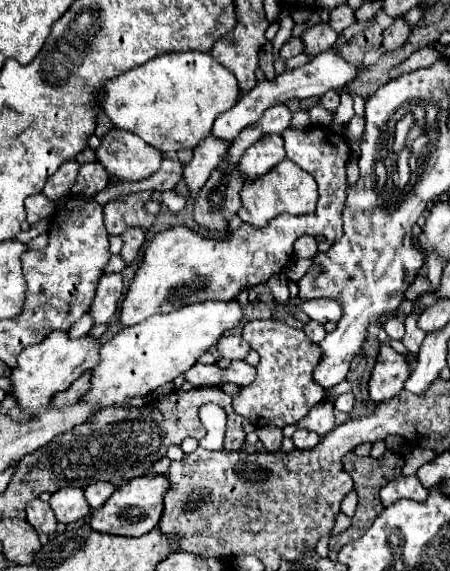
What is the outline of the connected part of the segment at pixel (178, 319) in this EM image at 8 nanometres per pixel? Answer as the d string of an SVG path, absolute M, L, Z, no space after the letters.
M205 300L189 304L187 308L171 314L157 314L145 322L123 328L113 340L101 346L99 364L93 370L93 388L83 396L85 402L99 408L125 406L127 398L147 396L155 388L173 382L179 374L187 372L201 354L219 342L221 336L229 334L243 322L243 310L239 300Z

